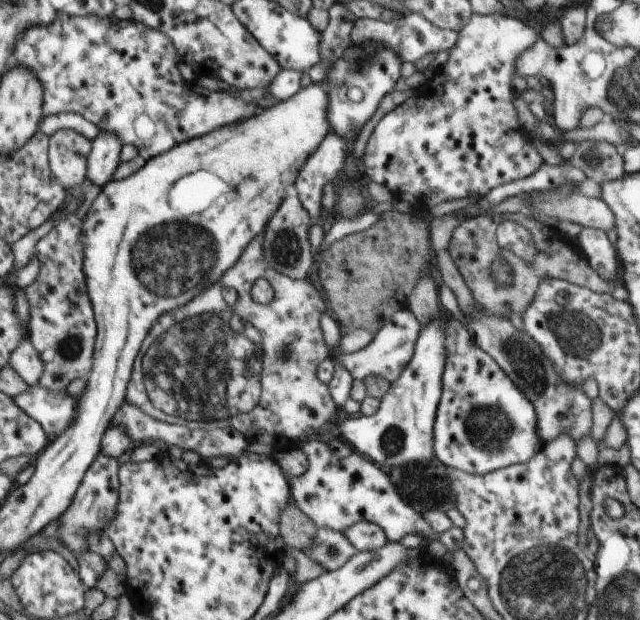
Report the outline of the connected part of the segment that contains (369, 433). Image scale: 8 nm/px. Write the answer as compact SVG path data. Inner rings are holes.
M439 316L420 326L412 357L400 372L399 379L379 399L377 411L371 416L343 416L337 421L339 437L352 451L372 457L378 465L396 467L410 463L428 463L434 457L434 423L442 395L442 375L446 359L446 330Z

